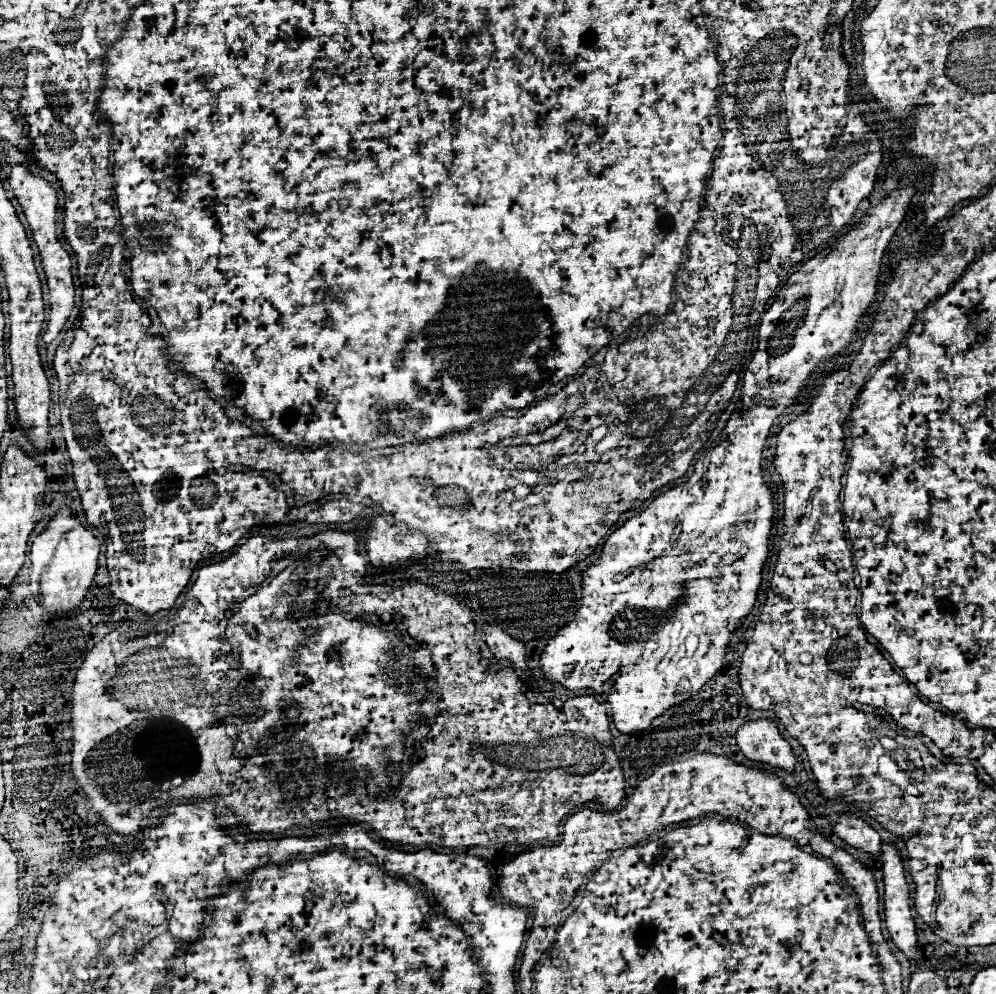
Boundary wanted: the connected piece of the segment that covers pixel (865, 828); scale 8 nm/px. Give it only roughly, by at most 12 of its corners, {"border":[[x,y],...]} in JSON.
{"border":[[840,813],[834,833],[876,855],[880,835],[854,813]]}

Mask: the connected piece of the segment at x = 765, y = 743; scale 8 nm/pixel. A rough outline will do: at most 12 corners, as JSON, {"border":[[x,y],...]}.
{"border":[[770,719],[740,725],[746,759],[794,769],[790,743]]}

